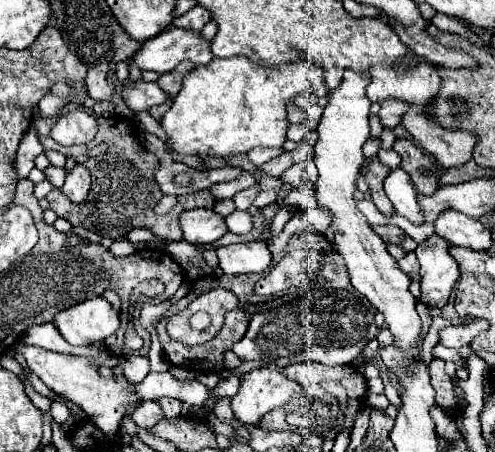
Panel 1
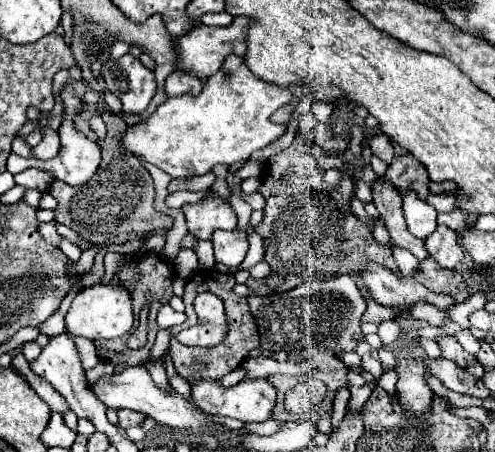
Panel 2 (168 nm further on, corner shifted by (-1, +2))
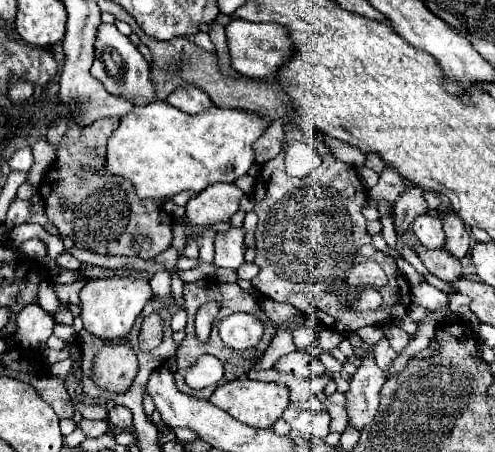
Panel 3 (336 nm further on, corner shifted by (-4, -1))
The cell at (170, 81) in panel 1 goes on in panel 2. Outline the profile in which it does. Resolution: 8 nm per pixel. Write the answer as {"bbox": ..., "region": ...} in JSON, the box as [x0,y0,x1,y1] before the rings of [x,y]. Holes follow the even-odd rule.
{"bbox":[166,71,202,97],"region":[[[174,71],[172,75],[168,75],[166,79],[166,95],[168,97],[178,97],[178,95],[184,95],[184,93],[200,93],[202,91],[202,81],[184,73],[184,71]]]}

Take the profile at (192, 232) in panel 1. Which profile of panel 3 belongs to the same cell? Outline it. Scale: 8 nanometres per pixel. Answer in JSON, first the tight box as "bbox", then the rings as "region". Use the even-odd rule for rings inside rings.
{"bbox":[185,184,243,226],"region":[[[211,184],[197,196],[193,196],[185,210],[191,226],[213,226],[217,222],[229,222],[239,210],[243,192],[235,184]]]}

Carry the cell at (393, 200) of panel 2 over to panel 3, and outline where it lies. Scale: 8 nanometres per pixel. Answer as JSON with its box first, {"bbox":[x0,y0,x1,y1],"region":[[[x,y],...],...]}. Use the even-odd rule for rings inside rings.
{"bbox":[417,246,463,282],"region":[[[419,246],[417,254],[419,254],[421,262],[425,264],[425,268],[433,276],[437,276],[445,282],[453,282],[455,278],[463,278],[461,262],[455,256],[451,256],[447,250],[427,250],[427,248]]]}

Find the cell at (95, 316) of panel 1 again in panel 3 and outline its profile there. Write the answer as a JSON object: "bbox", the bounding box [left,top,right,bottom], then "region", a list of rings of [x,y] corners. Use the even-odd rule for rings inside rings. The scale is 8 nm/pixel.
{"bbox":[79,276,153,340],"region":[[[113,276],[103,280],[91,280],[83,286],[79,292],[81,298],[81,318],[85,324],[85,330],[89,330],[93,336],[101,340],[117,340],[125,338],[131,332],[131,326],[143,306],[151,300],[153,290],[149,286],[149,280],[143,278],[131,278],[131,276]]]}

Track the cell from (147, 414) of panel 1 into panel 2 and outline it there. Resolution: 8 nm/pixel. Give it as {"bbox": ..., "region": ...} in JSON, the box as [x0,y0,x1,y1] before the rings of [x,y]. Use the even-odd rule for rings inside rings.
{"bbox":[118,409,146,429],"region":[[[120,409],[118,411],[118,423],[122,429],[128,429],[128,427],[136,427],[136,425],[142,425],[146,417],[138,411],[132,411],[132,409]]]}

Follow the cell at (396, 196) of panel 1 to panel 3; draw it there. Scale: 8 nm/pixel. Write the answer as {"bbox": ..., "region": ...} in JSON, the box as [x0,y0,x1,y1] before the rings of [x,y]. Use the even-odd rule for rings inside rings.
{"bbox":[413,214,445,250],"region":[[[423,214],[413,222],[413,232],[419,238],[419,242],[429,250],[441,250],[445,246],[445,232],[439,218]]]}

